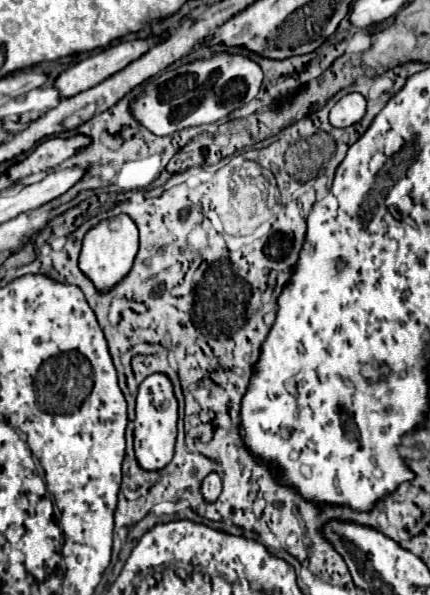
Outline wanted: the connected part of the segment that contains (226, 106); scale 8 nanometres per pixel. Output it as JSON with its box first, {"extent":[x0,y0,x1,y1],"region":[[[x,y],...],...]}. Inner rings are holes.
{"extent":[131,52,261,136],"region":[[[219,52],[209,60],[195,60],[167,68],[159,78],[143,84],[141,96],[131,104],[135,120],[159,136],[173,134],[189,126],[217,122],[233,110],[251,102],[261,88],[261,68],[241,54]]]}

